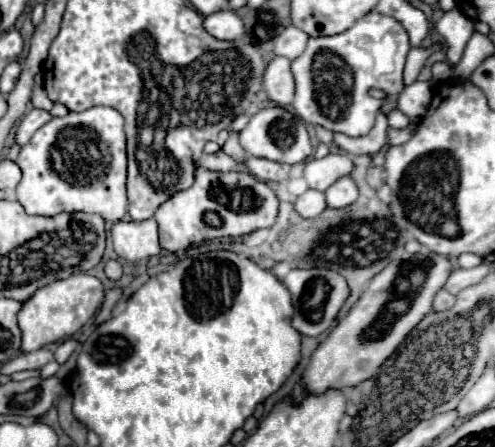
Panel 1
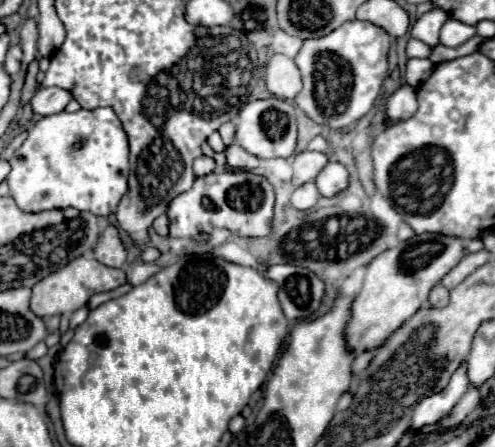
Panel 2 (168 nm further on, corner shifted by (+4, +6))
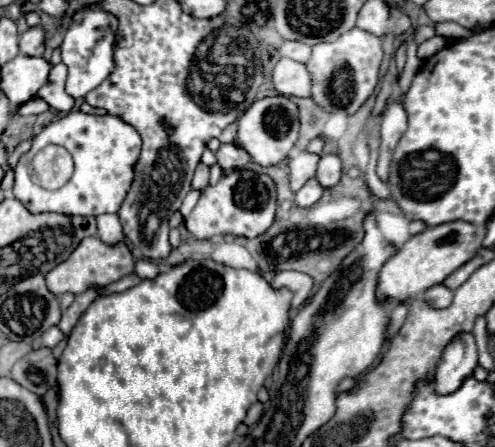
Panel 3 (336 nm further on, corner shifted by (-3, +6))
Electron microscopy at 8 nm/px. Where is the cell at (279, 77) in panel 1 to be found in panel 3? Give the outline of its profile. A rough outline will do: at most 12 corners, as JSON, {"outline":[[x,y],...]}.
{"outline":[[280,58],[274,88],[282,96],[310,96],[310,72],[296,60]]}

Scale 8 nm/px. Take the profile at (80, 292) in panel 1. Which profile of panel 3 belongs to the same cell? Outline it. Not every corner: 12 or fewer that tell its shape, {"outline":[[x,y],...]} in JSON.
{"outline":[[88,236],[46,274],[50,292],[80,294],[134,272],[124,242]]}

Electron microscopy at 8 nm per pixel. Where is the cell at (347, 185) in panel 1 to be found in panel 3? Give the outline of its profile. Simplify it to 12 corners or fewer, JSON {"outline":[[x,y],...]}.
{"outline":[[336,154],[320,156],[316,180],[324,188],[340,180]]}

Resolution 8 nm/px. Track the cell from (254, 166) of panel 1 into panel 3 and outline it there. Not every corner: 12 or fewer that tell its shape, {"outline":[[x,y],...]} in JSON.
{"outline":[[222,144],[216,152],[222,170],[244,168],[248,152],[234,144]]}

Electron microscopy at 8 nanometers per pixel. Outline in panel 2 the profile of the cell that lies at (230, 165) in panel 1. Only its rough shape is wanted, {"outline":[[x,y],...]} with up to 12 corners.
{"outline":[[199,156],[193,164],[195,176],[205,176],[215,170],[215,160]]}

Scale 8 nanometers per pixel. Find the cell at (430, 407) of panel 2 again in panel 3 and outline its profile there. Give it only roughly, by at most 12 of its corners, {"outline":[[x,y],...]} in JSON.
{"outline":[[472,332],[456,334],[436,366],[436,392],[454,392],[478,366]]}

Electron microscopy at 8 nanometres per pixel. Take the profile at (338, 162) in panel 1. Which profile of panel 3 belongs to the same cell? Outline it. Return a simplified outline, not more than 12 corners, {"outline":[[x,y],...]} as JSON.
{"outline":[[318,154],[288,160],[290,188],[300,190],[316,174]]}

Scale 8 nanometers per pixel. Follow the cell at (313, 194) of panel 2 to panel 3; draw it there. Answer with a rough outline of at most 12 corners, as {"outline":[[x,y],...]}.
{"outline":[[316,178],[296,192],[296,204],[308,208],[320,200],[324,188]]}

